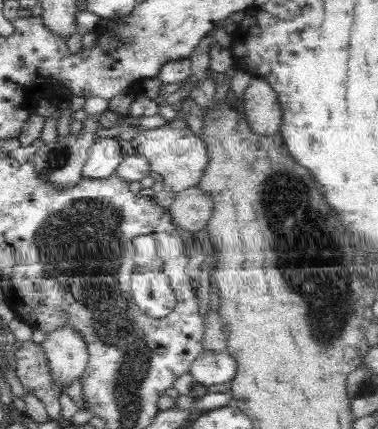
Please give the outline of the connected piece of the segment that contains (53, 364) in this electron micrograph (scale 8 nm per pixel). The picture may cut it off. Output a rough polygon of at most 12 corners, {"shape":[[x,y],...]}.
{"shape":[[70,328],[41,346],[61,388],[85,372],[89,344]]}

